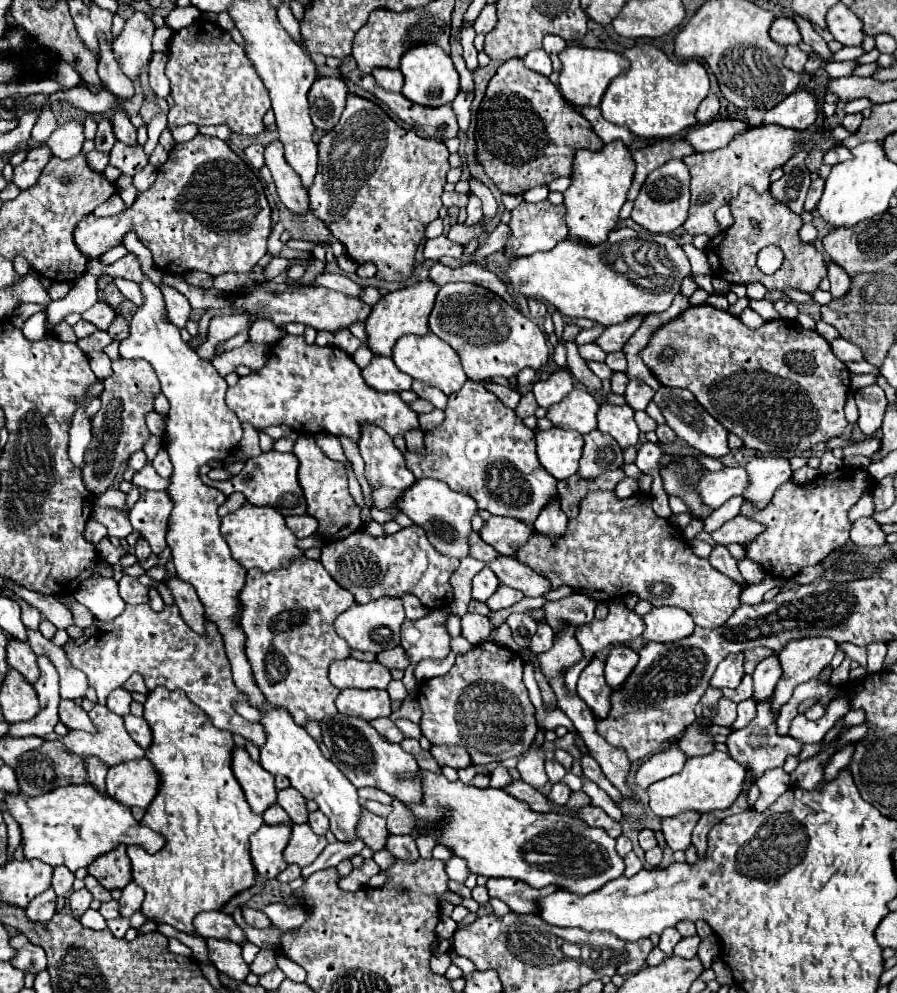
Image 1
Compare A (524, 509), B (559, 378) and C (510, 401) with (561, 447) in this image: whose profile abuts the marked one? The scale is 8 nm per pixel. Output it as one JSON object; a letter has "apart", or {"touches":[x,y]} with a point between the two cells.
{"A":{"touches":[540,461]},"B":"apart","C":"apart"}

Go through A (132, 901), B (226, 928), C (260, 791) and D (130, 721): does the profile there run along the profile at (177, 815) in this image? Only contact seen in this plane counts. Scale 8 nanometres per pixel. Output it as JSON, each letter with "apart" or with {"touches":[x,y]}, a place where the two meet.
{"A":{"touches":[143,891]},"B":{"touches":[201,912]},"C":{"touches":[240,785]},"D":{"touches":[151,731]}}

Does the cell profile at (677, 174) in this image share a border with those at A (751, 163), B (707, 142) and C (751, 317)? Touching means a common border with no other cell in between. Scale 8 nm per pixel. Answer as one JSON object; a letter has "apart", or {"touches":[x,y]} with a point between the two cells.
{"A":{"touches":[689,190]},"B":"apart","C":"apart"}

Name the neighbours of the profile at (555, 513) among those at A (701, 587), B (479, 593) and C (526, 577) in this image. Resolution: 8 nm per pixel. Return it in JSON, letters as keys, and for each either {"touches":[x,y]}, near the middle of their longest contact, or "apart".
{"A":{"touches":[556,539]},"B":"apart","C":"apart"}

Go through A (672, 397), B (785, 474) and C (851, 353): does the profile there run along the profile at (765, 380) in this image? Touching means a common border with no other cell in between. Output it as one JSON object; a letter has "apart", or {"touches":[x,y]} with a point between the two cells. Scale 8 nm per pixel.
{"A":{"touches":[699,403]},"B":{"touches":[764,454]},"C":{"touches":[835,355]}}

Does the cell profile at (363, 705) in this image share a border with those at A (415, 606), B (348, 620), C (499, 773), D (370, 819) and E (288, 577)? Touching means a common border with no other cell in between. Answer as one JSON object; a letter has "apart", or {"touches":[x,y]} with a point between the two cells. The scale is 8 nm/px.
{"A":"apart","B":"apart","C":"apart","D":"apart","E":{"touches":[336,701]}}

